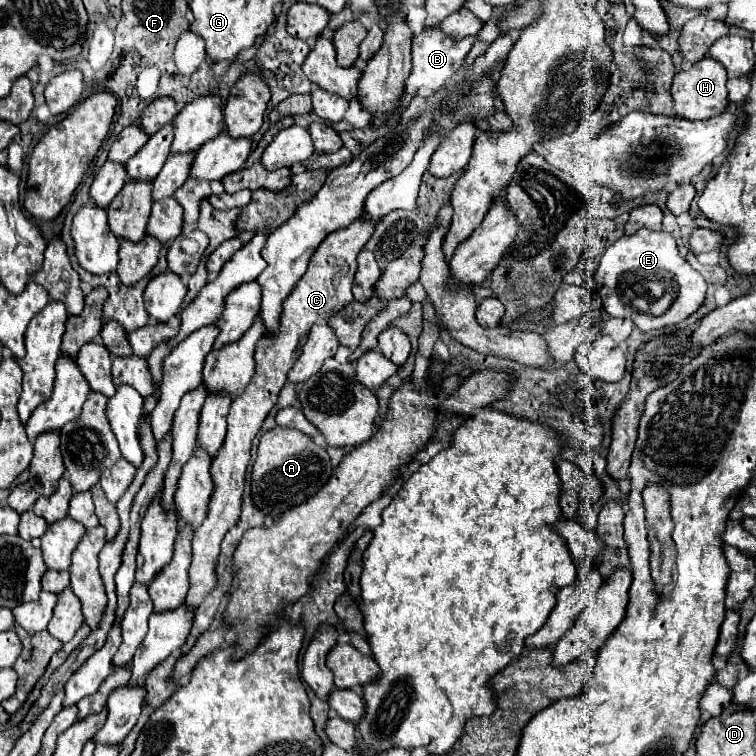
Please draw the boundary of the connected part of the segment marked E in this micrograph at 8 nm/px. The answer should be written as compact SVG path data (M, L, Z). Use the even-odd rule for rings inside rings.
M638 229L634 235L624 235L614 241L602 255L594 275L594 283L602 297L602 307L610 317L632 319L642 331L660 331L690 317L704 301L706 281L680 257L674 237L666 231ZM640 283L640 289L634 285ZM660 289L660 291L652 291ZM660 297L674 297L666 311L656 315L654 305Z

